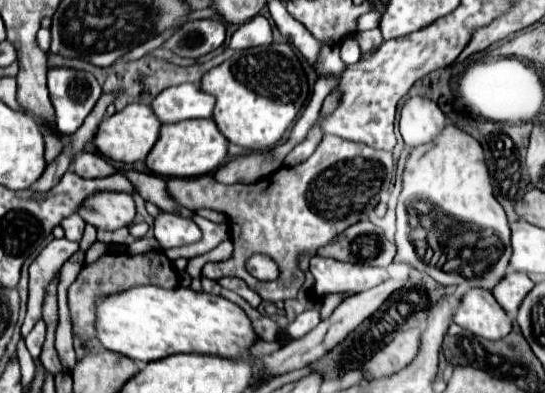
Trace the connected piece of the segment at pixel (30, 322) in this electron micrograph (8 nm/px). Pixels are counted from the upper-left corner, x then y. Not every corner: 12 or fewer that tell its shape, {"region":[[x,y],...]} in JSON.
{"region":[[52,240],[30,264],[26,336],[42,318],[48,286],[78,242]]}

